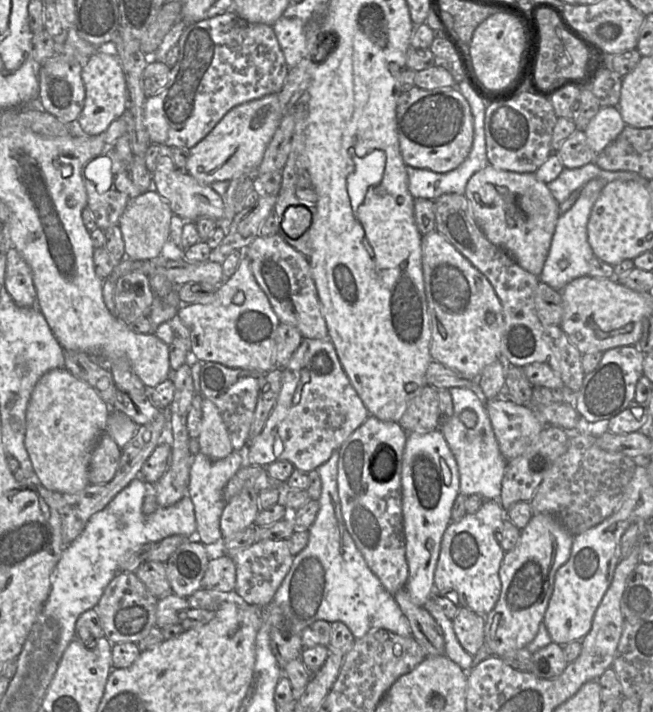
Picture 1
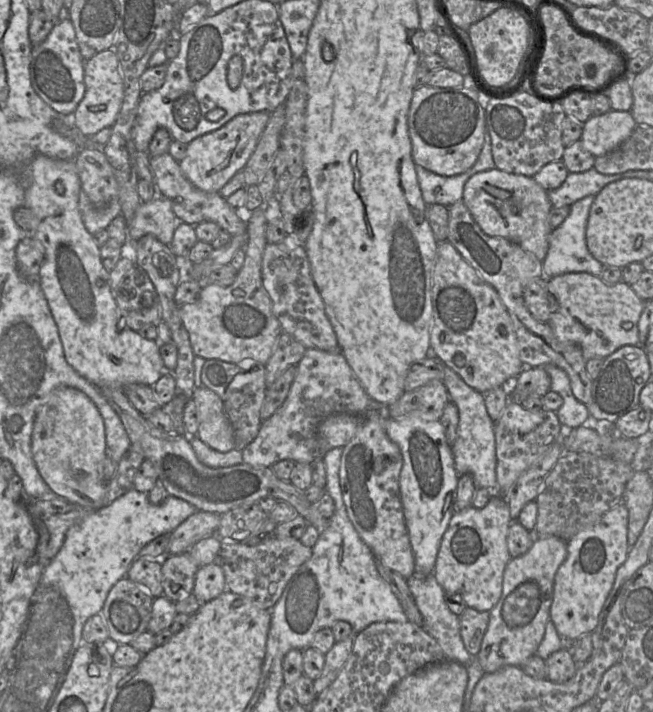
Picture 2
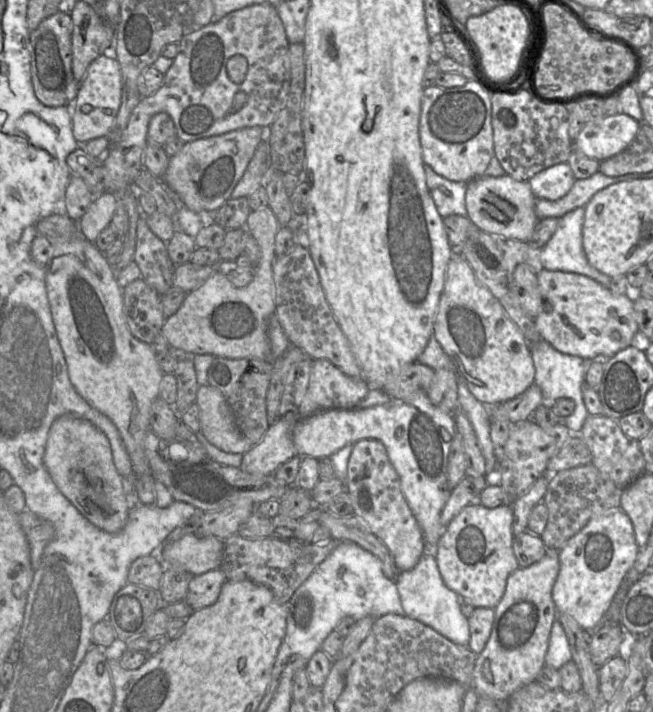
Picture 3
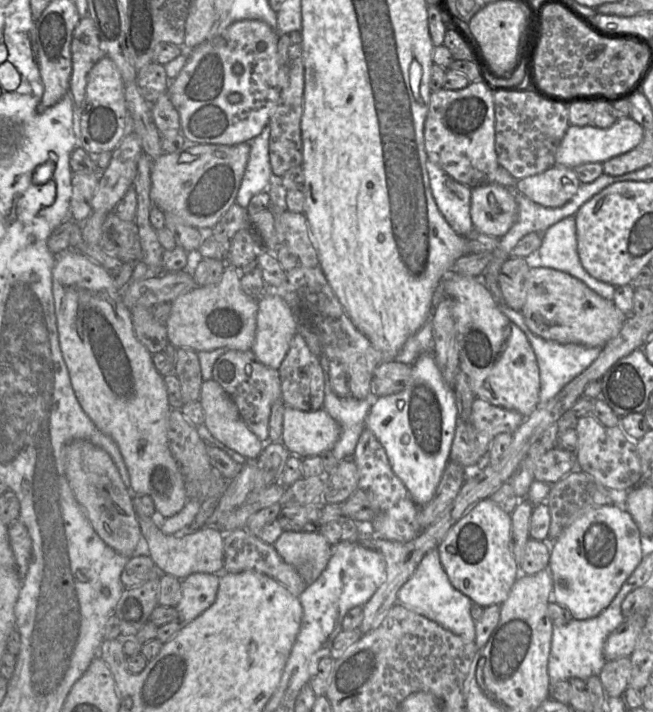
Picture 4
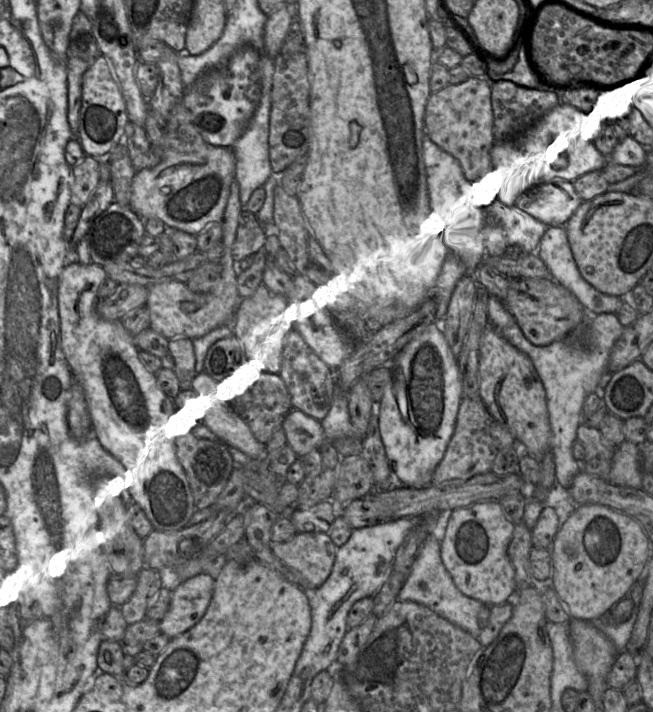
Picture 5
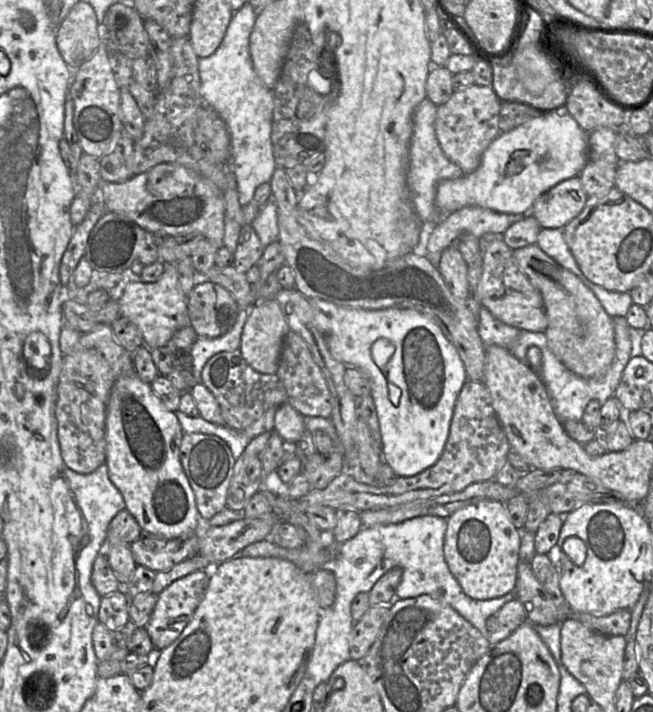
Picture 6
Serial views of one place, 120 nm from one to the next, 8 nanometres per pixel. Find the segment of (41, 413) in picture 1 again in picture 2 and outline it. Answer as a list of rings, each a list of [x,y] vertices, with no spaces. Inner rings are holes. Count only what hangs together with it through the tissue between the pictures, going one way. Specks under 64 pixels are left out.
[[[61,387],[52,391],[36,412],[32,456],[50,490],[87,511],[98,511],[107,503],[104,465],[108,458],[103,418],[92,400],[82,391]]]

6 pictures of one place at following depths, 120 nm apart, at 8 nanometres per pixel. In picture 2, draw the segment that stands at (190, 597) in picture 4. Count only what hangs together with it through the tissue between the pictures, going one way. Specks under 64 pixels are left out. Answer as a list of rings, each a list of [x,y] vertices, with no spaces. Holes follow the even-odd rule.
[[[219,561],[199,568],[192,593],[201,603],[217,598],[225,590],[225,575]]]

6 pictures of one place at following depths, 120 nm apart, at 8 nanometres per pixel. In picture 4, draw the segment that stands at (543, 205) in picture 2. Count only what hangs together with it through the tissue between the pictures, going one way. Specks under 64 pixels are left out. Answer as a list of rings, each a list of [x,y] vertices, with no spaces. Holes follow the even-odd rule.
[[[497,183],[472,188],[470,214],[474,229],[501,238],[518,217],[514,192]]]

